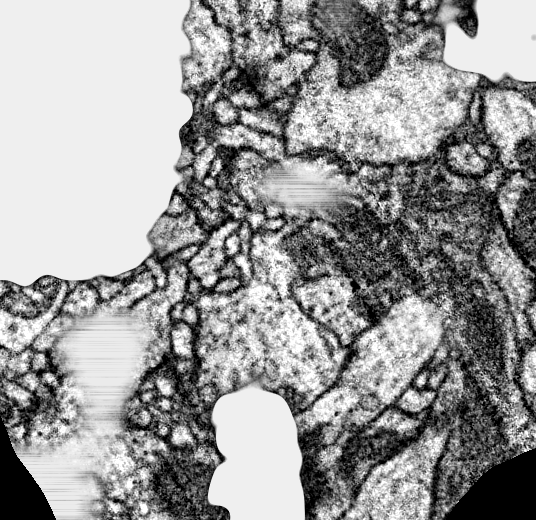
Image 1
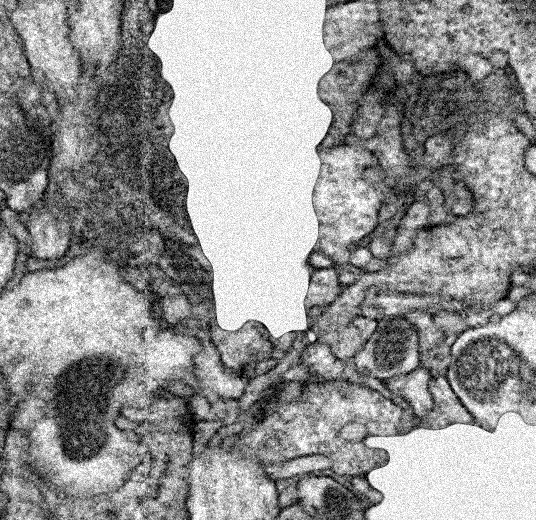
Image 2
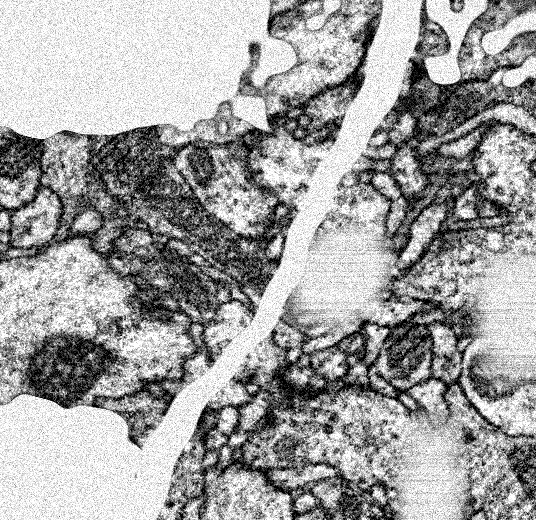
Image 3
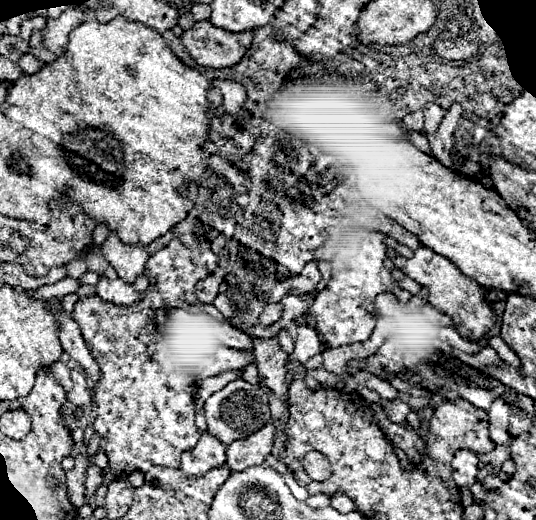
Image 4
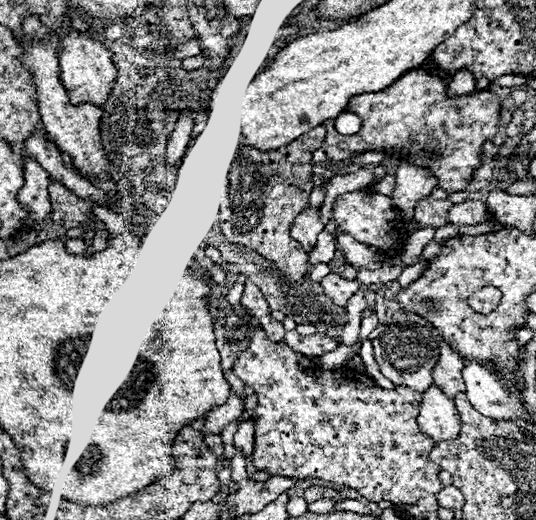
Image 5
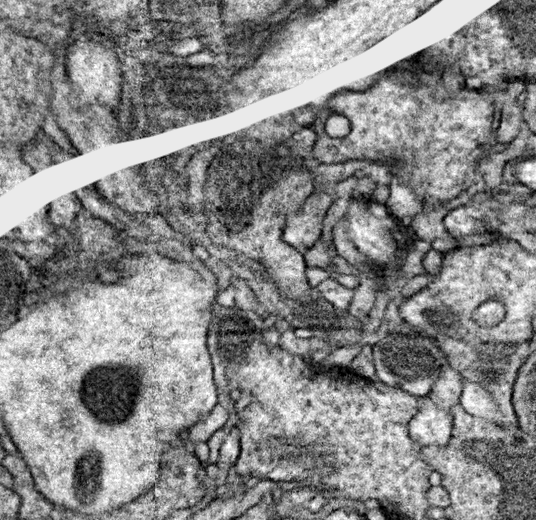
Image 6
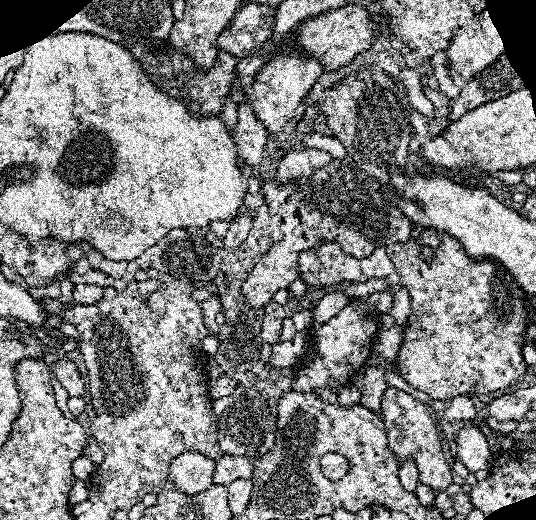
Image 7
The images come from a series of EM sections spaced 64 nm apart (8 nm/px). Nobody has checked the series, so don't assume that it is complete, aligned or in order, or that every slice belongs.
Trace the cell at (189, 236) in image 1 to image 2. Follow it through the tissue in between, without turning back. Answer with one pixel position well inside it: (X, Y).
(345, 341)

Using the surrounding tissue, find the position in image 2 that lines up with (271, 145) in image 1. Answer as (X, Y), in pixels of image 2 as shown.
(205, 356)

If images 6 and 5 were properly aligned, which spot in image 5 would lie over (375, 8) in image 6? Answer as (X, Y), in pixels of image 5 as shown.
(402, 28)

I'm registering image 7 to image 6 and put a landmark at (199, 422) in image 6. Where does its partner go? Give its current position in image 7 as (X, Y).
(104, 253)

